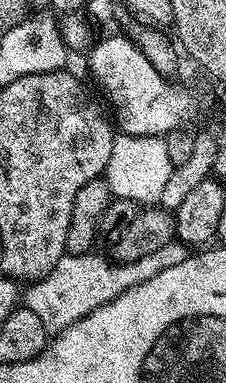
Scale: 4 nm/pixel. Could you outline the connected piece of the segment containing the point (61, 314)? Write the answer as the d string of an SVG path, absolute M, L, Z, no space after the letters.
M172 240L167 246L161 246L152 254L131 264L118 264L110 261L108 257L97 256L98 253L85 253L83 255L71 255L65 253L57 264L53 266L45 277L36 279L25 294L23 294L24 307L29 308L33 314L38 315L46 330L46 333L56 334L63 331L69 325L73 325L79 318L89 316L99 306L113 301L140 282L147 282L155 278L168 267L177 266L185 261L189 255L188 248L184 244Z

